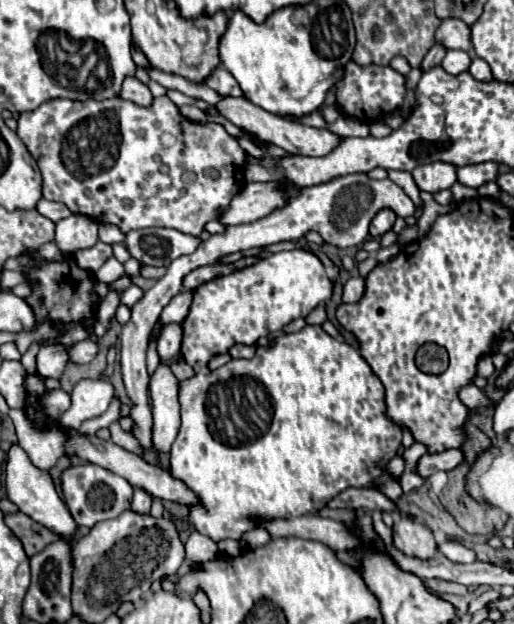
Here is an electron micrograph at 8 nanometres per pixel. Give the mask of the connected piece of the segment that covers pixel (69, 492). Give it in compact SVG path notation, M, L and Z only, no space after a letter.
M96 464L86 466L72 466L62 474L62 490L66 496L66 504L70 508L70 514L74 516L78 526L92 528L94 524L102 520L110 520L120 516L124 510L130 508L132 502L132 486L128 480L112 474L110 470L104 470Z

